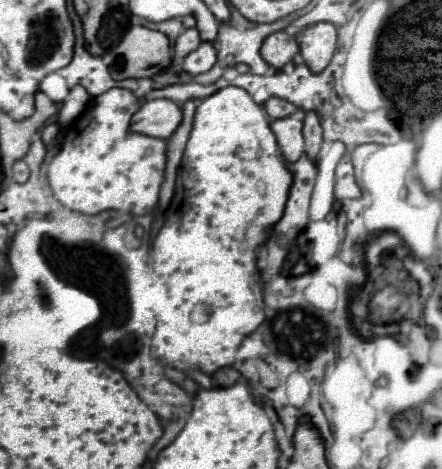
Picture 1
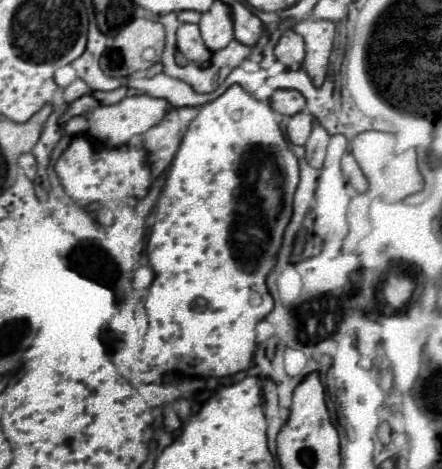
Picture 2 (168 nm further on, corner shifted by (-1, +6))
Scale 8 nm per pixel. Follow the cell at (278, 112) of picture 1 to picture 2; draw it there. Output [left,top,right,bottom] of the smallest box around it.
[270,90,306,116]

